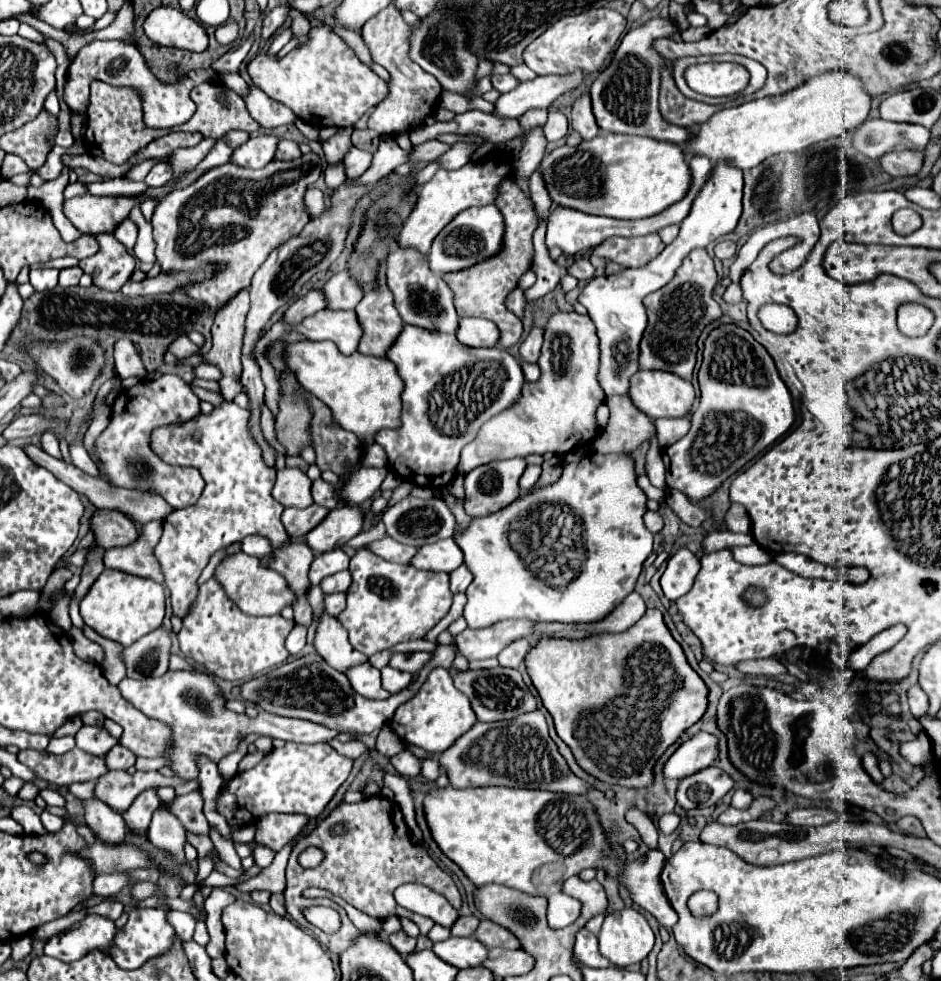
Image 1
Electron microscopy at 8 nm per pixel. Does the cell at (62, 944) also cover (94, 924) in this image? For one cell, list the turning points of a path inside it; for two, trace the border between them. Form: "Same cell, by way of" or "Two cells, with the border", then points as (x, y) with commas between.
Same cell, by way of (80, 939)

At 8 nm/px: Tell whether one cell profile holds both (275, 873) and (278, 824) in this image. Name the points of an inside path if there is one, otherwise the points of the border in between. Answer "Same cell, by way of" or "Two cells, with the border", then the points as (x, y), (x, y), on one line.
Two cells, with the border (276, 852), (279, 852), (295, 835), (298, 835), (310, 818)

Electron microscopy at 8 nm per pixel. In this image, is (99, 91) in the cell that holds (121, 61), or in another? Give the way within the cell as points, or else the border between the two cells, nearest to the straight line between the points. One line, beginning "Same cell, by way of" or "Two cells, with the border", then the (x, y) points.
Two cells, with the border (85, 116), (90, 104), (90, 84), (95, 80), (99, 80), (109, 85), (127, 86), (138, 90), (142, 96), (144, 123), (150, 129), (171, 129)

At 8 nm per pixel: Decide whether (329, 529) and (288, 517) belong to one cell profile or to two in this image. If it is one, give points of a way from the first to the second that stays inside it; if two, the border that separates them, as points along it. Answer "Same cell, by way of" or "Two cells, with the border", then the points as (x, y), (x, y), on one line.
Two cells, with the border (304, 538), (306, 534), (309, 534), (309, 531), (312, 531), (323, 522), (323, 519), (329, 514), (330, 510)

